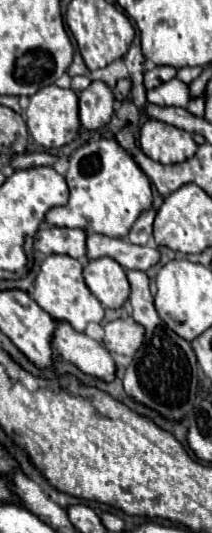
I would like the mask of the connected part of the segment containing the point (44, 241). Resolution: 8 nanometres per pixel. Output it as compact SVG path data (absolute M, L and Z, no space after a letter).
M41 227L35 233L33 247L43 255L49 253L65 253L79 261L85 261L85 231L83 229L67 229L67 227Z

